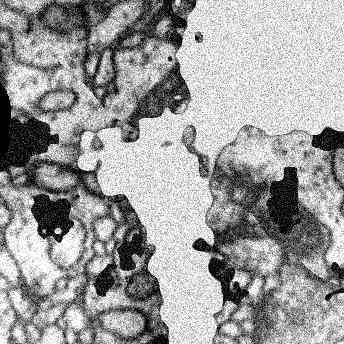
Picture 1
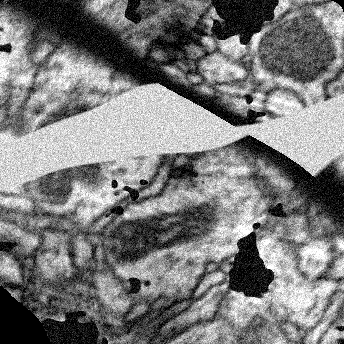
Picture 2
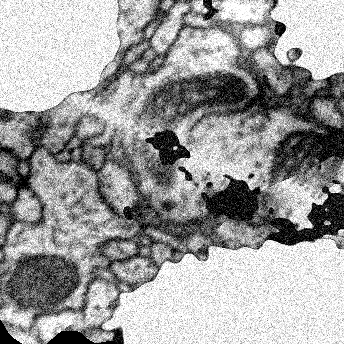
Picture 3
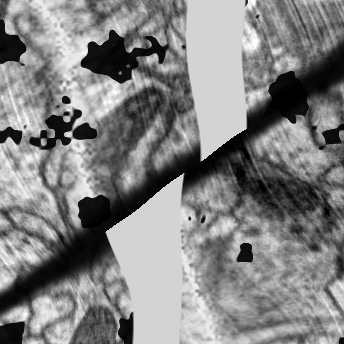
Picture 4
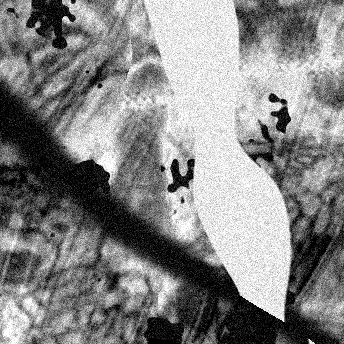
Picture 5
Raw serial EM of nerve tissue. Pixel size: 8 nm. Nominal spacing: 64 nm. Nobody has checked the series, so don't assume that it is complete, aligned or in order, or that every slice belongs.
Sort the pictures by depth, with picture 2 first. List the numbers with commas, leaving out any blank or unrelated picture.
2, 1, 4, 3, 5

